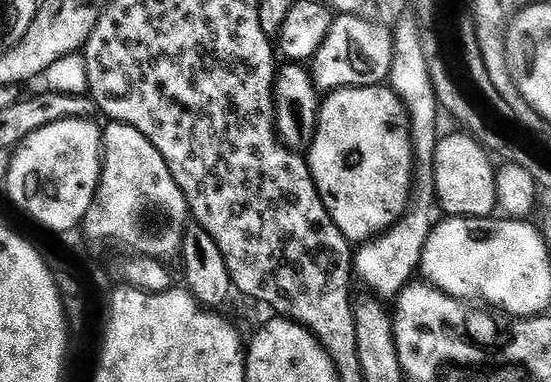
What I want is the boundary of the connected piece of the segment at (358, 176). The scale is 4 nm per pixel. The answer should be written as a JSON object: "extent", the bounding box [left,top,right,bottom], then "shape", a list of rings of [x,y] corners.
{"extent":[308,84,414,243],"shape":[[[386,84],[352,87],[327,93],[318,111],[318,130],[314,133],[314,143],[310,145],[308,151],[308,161],[310,163],[310,171],[314,177],[314,183],[322,197],[324,208],[328,212],[328,216],[332,216],[336,228],[340,228],[340,232],[344,232],[344,236],[349,238],[351,243],[366,243],[397,222],[402,214],[406,212],[409,204],[410,187],[414,182],[414,150],[410,141],[410,116],[406,107],[404,107],[397,94]]]}

